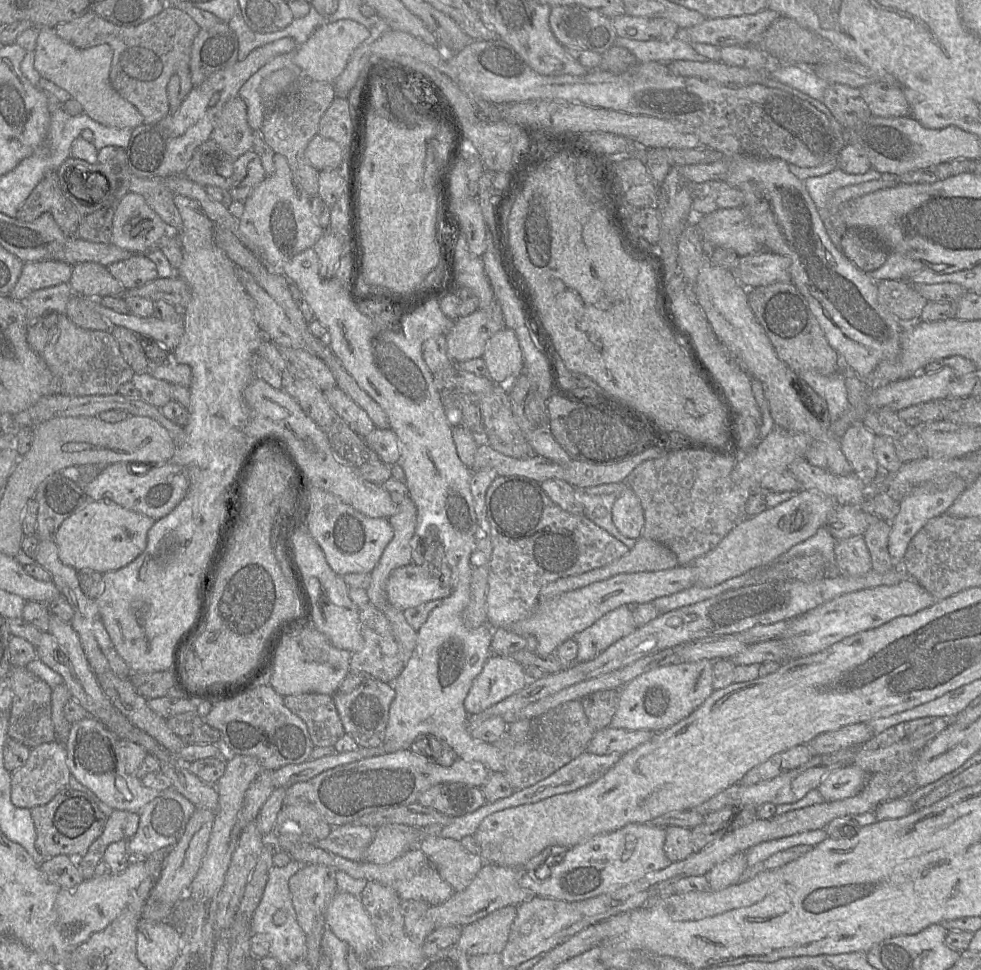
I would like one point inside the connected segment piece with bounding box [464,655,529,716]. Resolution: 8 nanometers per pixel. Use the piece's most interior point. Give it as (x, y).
(500, 677)

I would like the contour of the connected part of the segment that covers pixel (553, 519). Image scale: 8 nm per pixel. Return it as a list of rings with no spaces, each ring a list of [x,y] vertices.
[[[497,476],[493,480],[486,492],[486,516],[490,524],[490,539],[492,543],[492,556],[488,574],[488,590],[486,594],[486,611],[487,623],[492,627],[492,629],[499,627],[510,628],[516,622],[523,620],[532,614],[539,603],[539,594],[541,589],[549,582],[603,567],[624,556],[630,550],[622,542],[610,535],[606,530],[593,523],[584,515],[574,515],[564,511],[548,497],[540,483],[520,476]]]

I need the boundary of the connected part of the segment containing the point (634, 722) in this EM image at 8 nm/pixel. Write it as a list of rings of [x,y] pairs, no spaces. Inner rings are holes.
[[[713,661],[677,662],[645,672],[621,690],[609,727],[660,732],[697,709],[712,693]]]

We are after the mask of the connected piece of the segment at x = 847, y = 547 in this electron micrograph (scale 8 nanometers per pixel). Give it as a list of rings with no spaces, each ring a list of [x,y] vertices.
[[[861,535],[837,540],[834,555],[839,575],[858,577],[872,570],[870,554]]]

